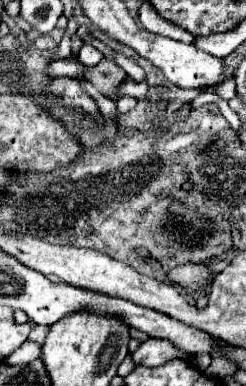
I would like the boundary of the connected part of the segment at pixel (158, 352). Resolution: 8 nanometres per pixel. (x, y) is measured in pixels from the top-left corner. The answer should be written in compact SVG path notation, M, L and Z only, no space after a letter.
M148 339L144 341L134 353L132 353L132 361L136 365L146 365L146 367L158 367L170 359L182 359L186 353L180 351L178 347L174 347L170 341L166 339Z

